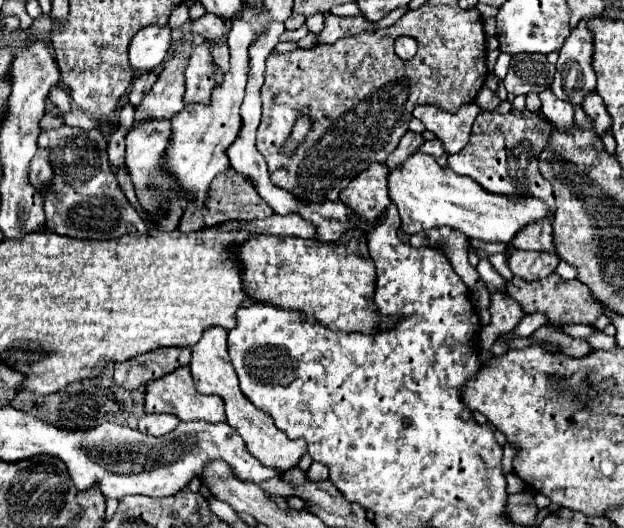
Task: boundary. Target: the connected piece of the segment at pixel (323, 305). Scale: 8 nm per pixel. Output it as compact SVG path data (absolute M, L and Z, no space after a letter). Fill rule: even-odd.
M350 230L332 244L318 244L318 240L294 236L250 236L242 244L232 244L228 252L242 260L242 290L256 302L306 314L338 332L366 334L376 328L390 328L376 314L372 302L376 268L366 248L366 234L360 230ZM352 238L358 240L358 248L348 254L346 244Z

